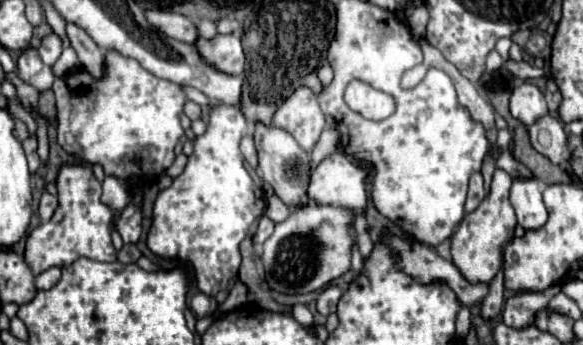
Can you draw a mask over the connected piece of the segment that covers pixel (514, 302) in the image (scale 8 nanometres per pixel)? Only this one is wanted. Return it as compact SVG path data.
M555 284L543 292L521 292L505 300L501 318L511 328L523 328L533 324L533 316L537 310L545 308L549 300L561 292L561 286Z

